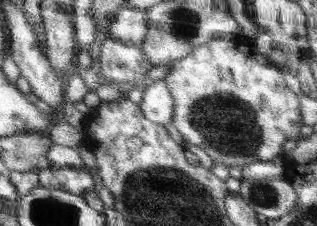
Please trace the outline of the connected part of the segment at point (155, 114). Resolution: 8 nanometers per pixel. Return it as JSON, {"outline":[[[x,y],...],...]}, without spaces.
{"outline":[[[164,79],[151,83],[144,90],[139,108],[146,119],[153,121],[160,127],[172,121],[174,100]]]}

